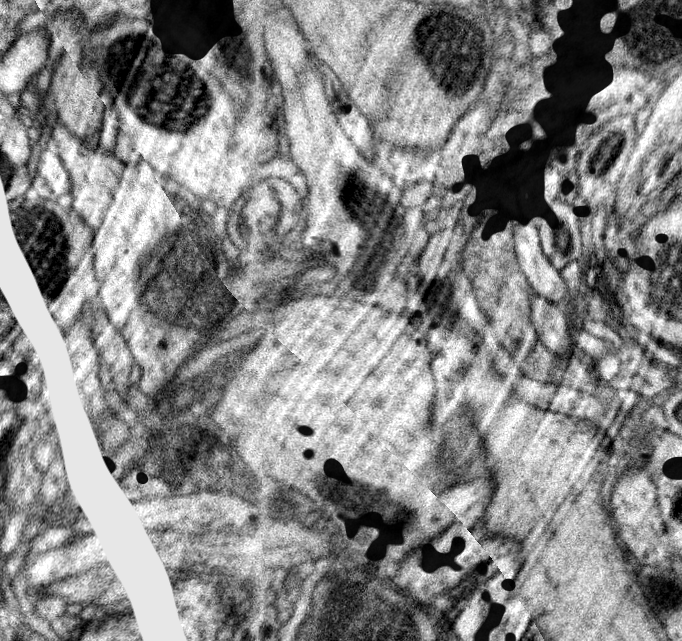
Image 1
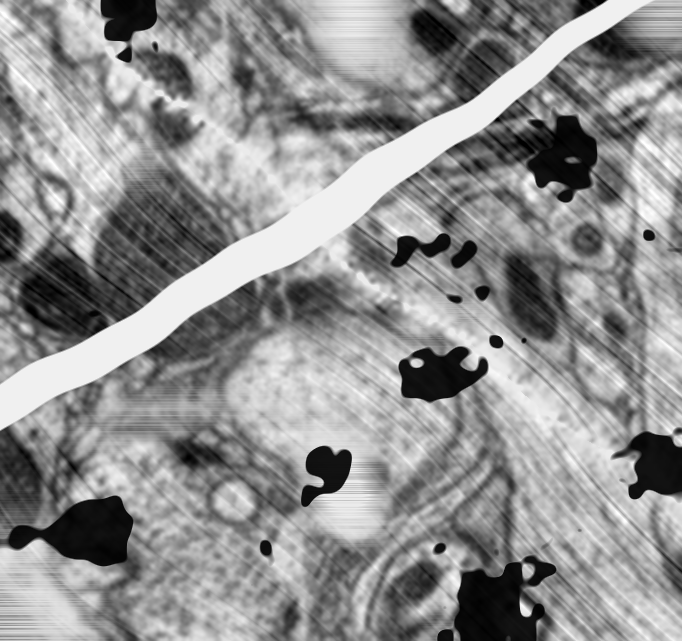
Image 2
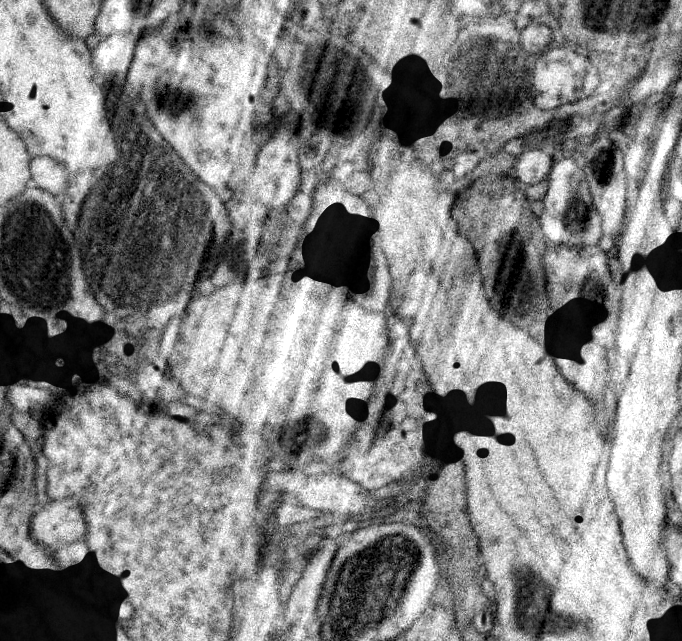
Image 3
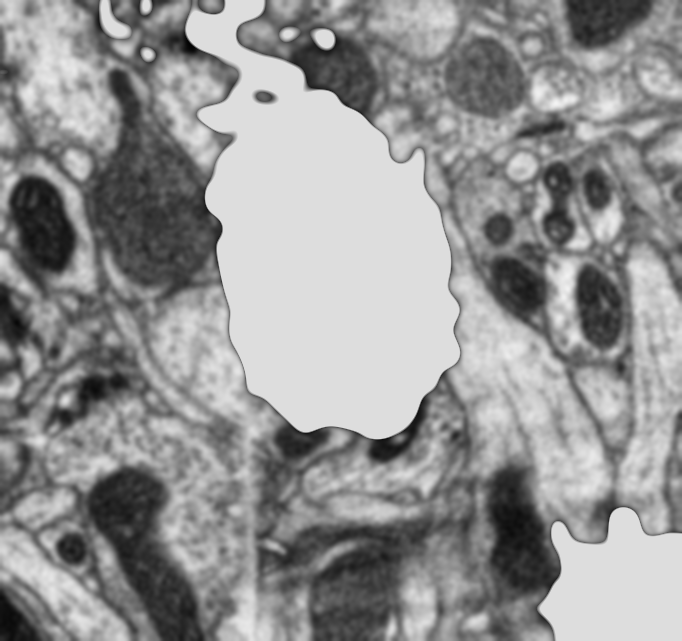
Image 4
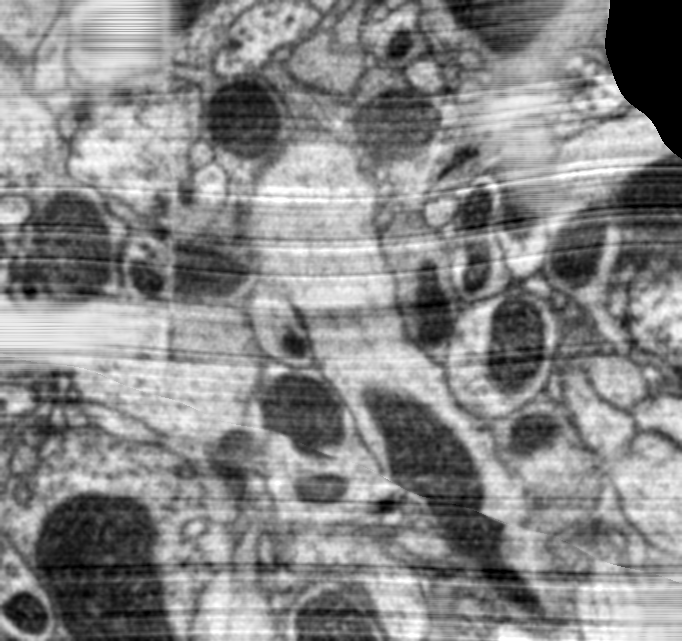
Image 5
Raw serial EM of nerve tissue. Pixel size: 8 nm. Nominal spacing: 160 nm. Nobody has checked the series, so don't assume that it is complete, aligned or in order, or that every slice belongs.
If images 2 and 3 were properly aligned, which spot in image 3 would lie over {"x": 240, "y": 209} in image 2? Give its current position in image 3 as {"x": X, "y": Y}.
{"x": 234, "y": 196}

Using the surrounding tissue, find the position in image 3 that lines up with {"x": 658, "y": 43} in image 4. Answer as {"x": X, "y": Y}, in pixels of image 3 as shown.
{"x": 677, "y": 24}

